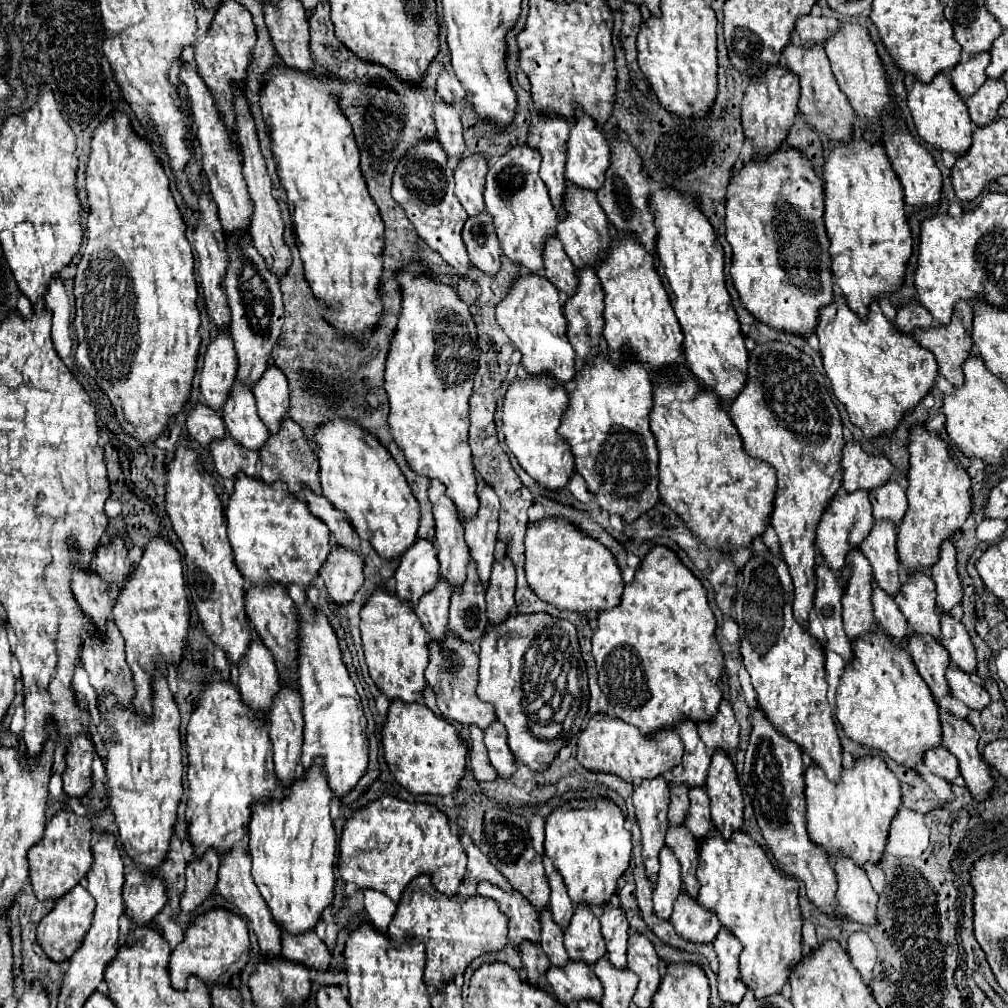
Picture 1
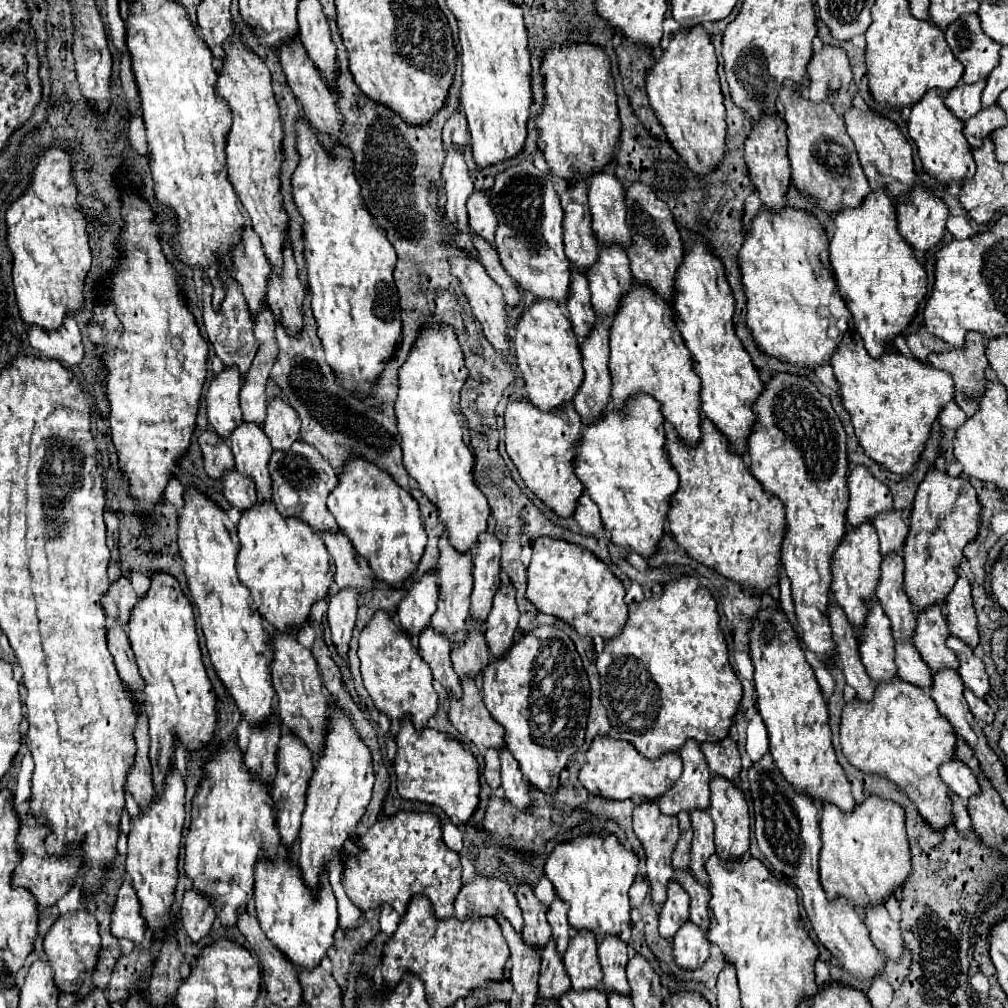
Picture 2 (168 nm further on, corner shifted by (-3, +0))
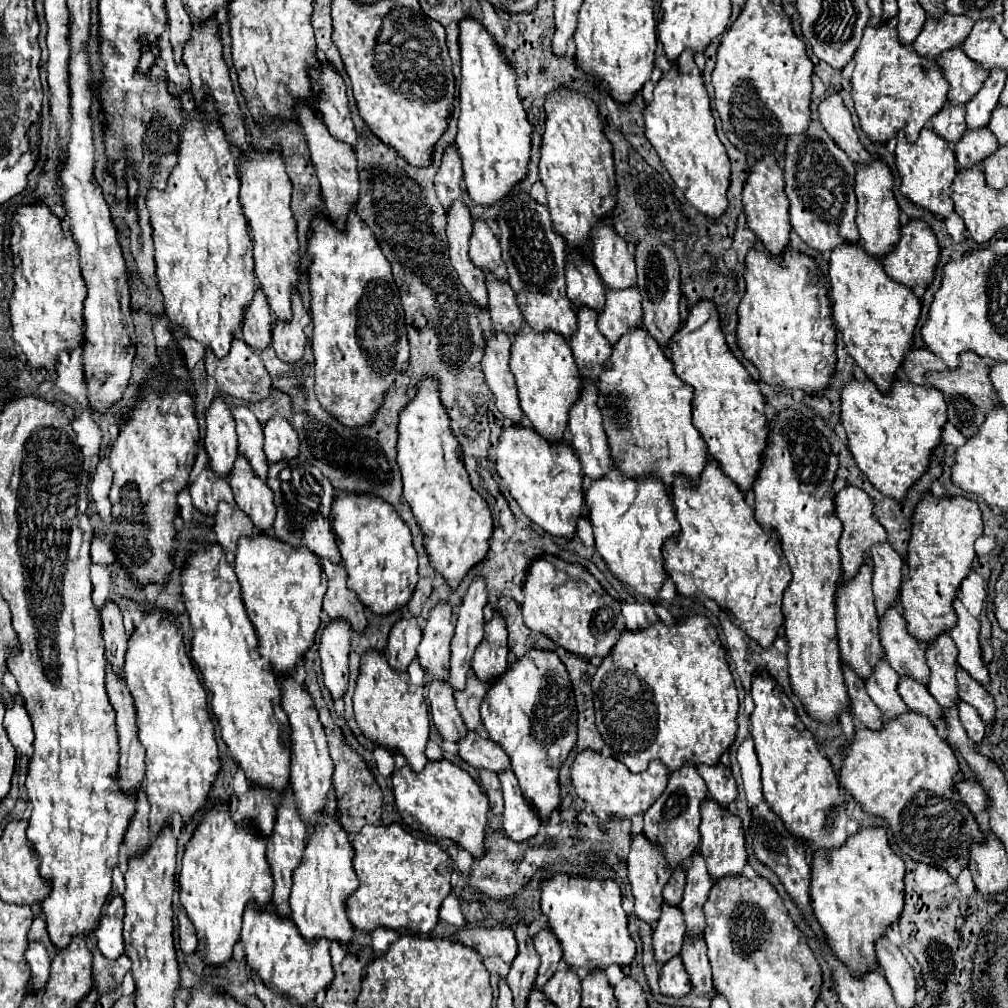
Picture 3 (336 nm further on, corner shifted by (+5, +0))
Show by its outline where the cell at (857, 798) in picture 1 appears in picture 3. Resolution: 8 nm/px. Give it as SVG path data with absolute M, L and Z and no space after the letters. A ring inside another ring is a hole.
M860 828L856 834L848 836L848 840L830 850L816 850L812 860L812 908L820 926L824 928L830 946L834 952L846 962L854 974L860 974L876 964L874 942L886 932L890 924L894 924L904 906L904 862L896 856L888 844L888 836L884 828Z

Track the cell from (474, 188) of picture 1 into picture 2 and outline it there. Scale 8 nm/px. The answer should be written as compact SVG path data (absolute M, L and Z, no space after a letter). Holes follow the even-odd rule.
M474 192L468 202L468 214L470 214L470 228L480 238L488 240L494 246L494 234L498 228L498 220L494 210L490 208L488 198L482 192Z

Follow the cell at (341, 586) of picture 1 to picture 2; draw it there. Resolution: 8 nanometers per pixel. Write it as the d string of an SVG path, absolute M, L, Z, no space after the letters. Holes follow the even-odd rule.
M340 590L328 600L328 626L332 632L332 644L338 656L346 656L350 648L350 638L358 612L358 592Z

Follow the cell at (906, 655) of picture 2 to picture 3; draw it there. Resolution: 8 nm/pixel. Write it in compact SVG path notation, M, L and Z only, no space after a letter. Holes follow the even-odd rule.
M900 676L898 694L902 696L902 700L906 702L906 706L910 710L914 710L918 714L924 714L934 724L940 724L942 706L934 700L934 696L928 692L928 688L924 684L920 684L918 680L914 682L914 678L910 678L910 676Z

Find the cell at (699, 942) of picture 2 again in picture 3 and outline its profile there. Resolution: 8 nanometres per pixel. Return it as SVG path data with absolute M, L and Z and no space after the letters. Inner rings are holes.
M676 954L674 958L670 958L660 972L660 992L666 996L684 996L692 990L692 982L690 976L686 972L686 966L680 958L680 954Z

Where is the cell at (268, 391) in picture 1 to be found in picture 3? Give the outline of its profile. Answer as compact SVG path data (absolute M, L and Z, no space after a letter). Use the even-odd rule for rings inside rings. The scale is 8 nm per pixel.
M272 416L264 424L264 452L268 462L278 460L290 460L298 456L298 432L292 428L292 424L282 416Z

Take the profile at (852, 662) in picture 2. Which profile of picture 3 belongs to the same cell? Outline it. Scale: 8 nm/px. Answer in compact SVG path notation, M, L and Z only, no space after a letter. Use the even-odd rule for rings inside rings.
M842 666L842 670L844 670L844 680L848 686L848 696L850 696L850 708L852 708L854 716L864 726L868 726L872 730L880 728L882 726L882 712L872 702L872 698L866 694L864 680L850 666Z

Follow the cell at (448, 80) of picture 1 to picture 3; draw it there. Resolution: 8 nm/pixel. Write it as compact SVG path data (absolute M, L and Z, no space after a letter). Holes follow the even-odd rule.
M446 146L442 164L436 172L436 192L444 208L462 192L462 160L456 146Z

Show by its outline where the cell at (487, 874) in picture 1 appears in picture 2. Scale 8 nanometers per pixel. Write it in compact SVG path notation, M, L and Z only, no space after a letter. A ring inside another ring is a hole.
M474 876L474 880L460 890L454 902L454 916L460 920L466 918L496 918L502 914L514 930L522 930L522 912L516 902L516 896L512 894L510 886L506 882Z

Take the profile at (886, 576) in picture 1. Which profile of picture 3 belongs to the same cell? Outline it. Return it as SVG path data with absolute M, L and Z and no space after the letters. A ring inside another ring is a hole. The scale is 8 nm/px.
M890 604L880 616L880 642L890 666L902 676L908 674L926 684L926 644L918 642L906 628L906 620L896 604Z

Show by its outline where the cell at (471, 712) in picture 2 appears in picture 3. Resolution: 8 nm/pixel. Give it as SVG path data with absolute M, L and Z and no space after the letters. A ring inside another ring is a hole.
M466 730L466 736L458 742L458 754L464 762L472 764L474 768L490 768L500 772L510 766L506 752L486 734L482 736L478 730Z

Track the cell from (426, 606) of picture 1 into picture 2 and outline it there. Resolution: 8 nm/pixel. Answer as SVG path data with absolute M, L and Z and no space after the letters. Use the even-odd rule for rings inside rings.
M428 626L420 634L418 646L420 646L418 648L420 656L426 658L426 664L430 666L434 680L440 682L452 698L462 698L460 680L450 662L450 642L446 638L442 638L442 634L436 634L432 630L432 626Z

